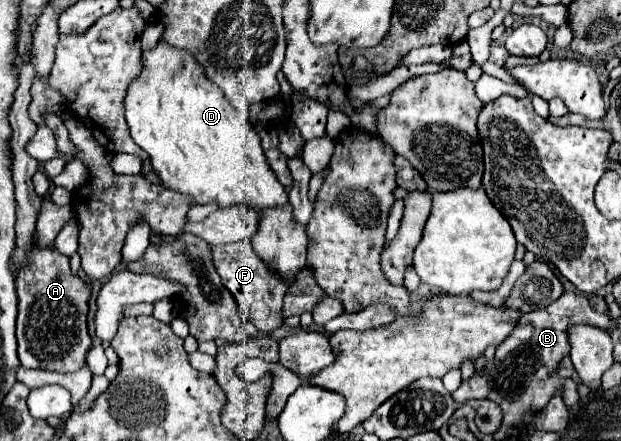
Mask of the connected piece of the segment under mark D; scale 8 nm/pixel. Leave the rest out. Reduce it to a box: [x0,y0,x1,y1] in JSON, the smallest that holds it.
[125,44,289,212]

